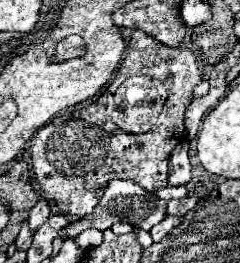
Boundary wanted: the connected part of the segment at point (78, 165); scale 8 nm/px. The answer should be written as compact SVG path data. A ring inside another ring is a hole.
M135 28L125 48L125 60L121 60L119 70L105 92L93 104L71 110L67 118L55 116L35 134L35 138L31 138L31 164L41 192L55 200L61 214L81 218L85 214L91 214L91 210L97 206L97 200L103 194L103 182L107 180L133 180L147 192L155 192L167 186L167 160L173 148L185 136L183 114L193 100L193 86L199 82L201 72L195 64L195 54L189 48L163 46L159 40ZM123 126L137 126L137 130L123 130Z

